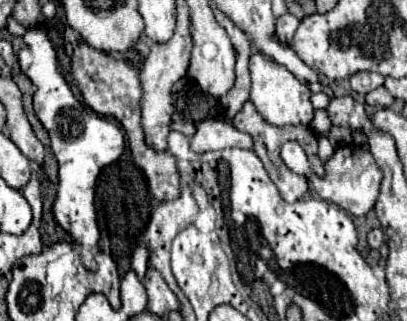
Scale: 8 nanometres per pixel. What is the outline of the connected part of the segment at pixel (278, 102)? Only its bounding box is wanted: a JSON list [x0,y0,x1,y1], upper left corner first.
[249,54,313,128]

